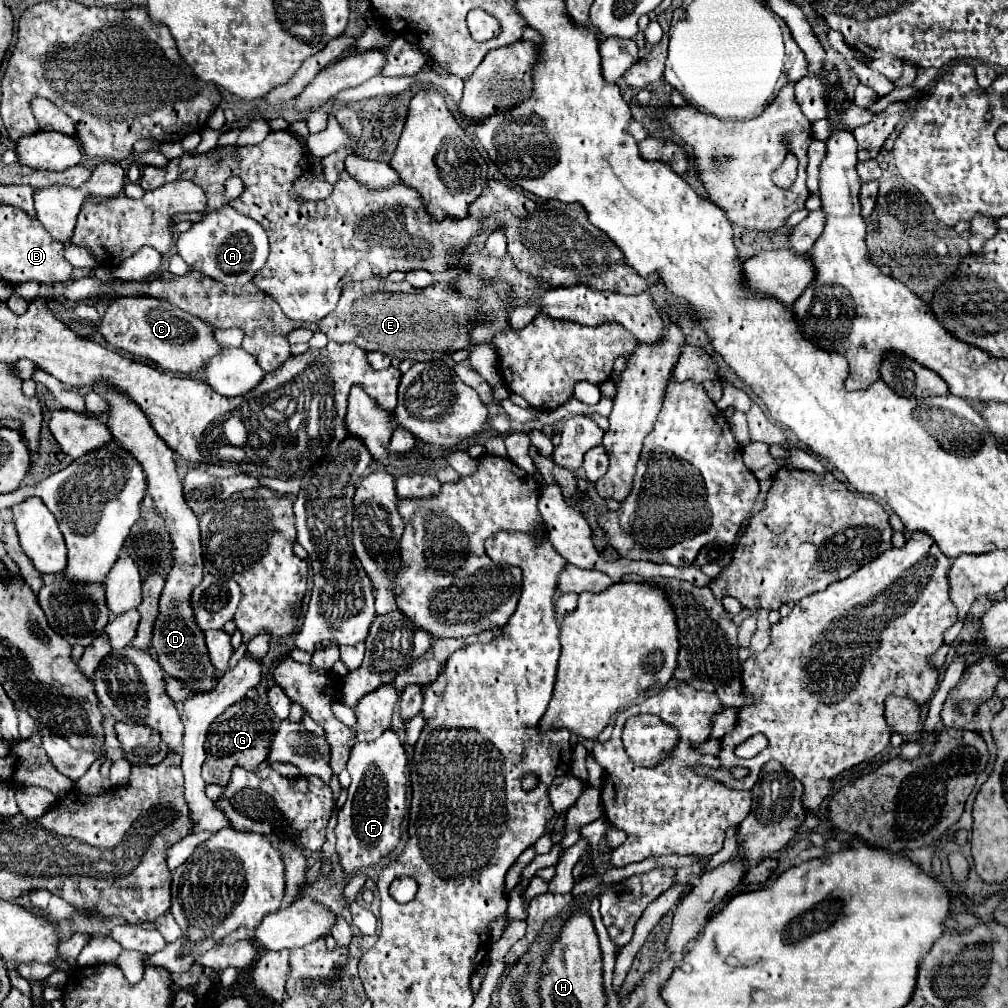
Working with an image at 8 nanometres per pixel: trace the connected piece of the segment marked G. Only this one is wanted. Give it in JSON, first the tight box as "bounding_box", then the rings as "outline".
{"bounding_box":[202,698,272,786],"outline":[[[244,698],[232,704],[224,714],[220,714],[212,722],[206,738],[206,762],[202,766],[202,778],[206,780],[206,784],[226,786],[230,782],[230,774],[234,766],[242,766],[250,772],[256,770],[266,760],[268,744],[272,740],[270,728],[272,728],[272,720],[268,710],[258,706],[258,702],[252,698]]]}

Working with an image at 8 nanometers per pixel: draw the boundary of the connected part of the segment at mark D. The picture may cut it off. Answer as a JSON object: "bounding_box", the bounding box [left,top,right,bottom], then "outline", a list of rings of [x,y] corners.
{"bounding_box":[94,384,218,692],"outline":[[[106,384],[94,386],[94,392],[104,396],[110,402],[108,408],[108,430],[140,464],[144,464],[144,470],[148,472],[148,494],[152,496],[158,512],[164,518],[166,530],[170,534],[172,542],[172,570],[166,576],[166,586],[160,596],[160,614],[154,622],[152,630],[152,652],[156,654],[162,670],[166,676],[180,680],[184,686],[192,688],[194,692],[208,692],[216,686],[218,676],[214,670],[214,664],[210,662],[206,638],[204,632],[198,628],[194,610],[192,610],[192,590],[202,582],[204,576],[204,558],[202,558],[202,546],[200,546],[200,528],[196,514],[188,508],[184,502],[182,482],[176,472],[174,452],[164,444],[164,440],[154,432],[148,418],[128,400],[128,396],[108,388]]]}

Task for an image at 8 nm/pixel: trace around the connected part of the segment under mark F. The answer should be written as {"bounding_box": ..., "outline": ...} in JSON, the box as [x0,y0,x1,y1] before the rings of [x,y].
{"bounding_box":[336,730,406,872],"outline":[[[386,730],[372,742],[360,742],[352,748],[348,772],[352,784],[348,800],[338,812],[336,824],[336,850],[344,872],[358,872],[364,866],[378,864],[386,858],[400,840],[400,824],[406,812],[406,750],[396,732]]]}

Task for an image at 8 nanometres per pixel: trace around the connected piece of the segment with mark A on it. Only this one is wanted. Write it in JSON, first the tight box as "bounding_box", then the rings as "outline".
{"bounding_box":[176,204,268,284],"outline":[[[226,204],[204,214],[200,222],[194,222],[190,230],[182,232],[178,236],[176,250],[192,270],[198,270],[222,284],[246,284],[266,264],[268,238],[256,220],[236,212]]]}

